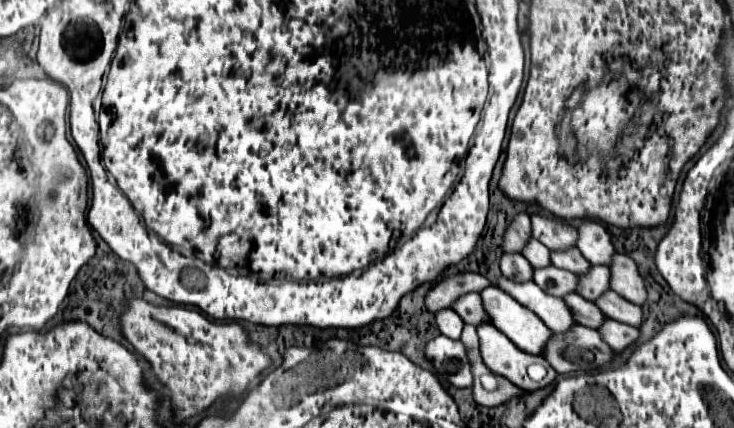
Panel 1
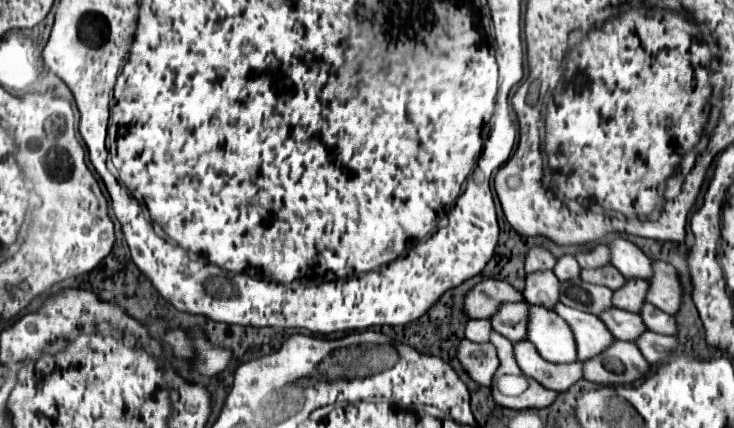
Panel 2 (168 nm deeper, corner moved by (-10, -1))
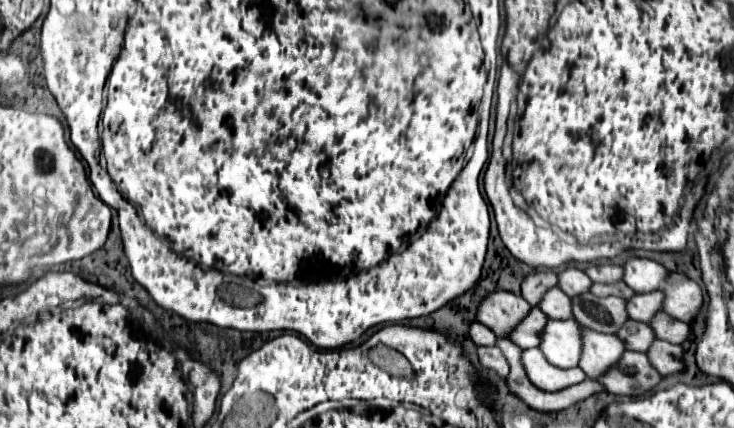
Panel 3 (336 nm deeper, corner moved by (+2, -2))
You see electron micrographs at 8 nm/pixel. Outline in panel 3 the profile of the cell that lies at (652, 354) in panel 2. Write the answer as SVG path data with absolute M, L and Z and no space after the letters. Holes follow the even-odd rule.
M654 340L652 346L646 352L648 360L652 366L656 366L656 370L662 376L668 376L672 372L680 372L684 368L682 362L682 346L674 346L670 342L662 342L662 340Z

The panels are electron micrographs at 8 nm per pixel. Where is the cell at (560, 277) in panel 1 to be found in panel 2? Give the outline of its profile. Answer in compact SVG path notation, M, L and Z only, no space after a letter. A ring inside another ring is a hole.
M582 279L574 281L564 281L562 287L562 303L568 307L576 307L580 311L600 315L608 309L612 309L612 289L608 287L598 287L592 283L586 283Z

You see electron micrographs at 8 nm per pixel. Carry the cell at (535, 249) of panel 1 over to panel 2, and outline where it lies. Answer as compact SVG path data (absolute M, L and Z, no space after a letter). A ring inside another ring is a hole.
M564 255L558 259L558 265L554 267L554 273L560 281L570 281L580 277L580 265L574 255Z

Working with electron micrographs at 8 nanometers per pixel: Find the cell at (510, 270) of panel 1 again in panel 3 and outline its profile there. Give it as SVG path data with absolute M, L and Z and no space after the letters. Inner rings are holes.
M550 288L538 308L548 316L548 318L572 318L572 308L570 308L570 298L560 290L560 288Z

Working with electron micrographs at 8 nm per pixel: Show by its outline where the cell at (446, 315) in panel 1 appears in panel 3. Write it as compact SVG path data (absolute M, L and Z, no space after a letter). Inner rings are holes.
M472 322L470 324L470 330L468 330L468 336L470 340L476 344L476 346L492 346L496 342L496 334L492 330L488 330L484 324L480 322Z

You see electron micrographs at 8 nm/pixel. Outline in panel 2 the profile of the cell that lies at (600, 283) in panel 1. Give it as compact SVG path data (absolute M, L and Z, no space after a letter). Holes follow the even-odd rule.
M630 279L622 289L614 291L614 305L624 311L640 313L642 305L646 303L646 293L648 293L648 281Z

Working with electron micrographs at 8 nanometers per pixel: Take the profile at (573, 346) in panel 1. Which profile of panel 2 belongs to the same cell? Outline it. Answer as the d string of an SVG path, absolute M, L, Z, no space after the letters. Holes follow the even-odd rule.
M614 341L604 353L584 363L584 379L598 385L628 385L650 371L650 363L642 357L634 343Z

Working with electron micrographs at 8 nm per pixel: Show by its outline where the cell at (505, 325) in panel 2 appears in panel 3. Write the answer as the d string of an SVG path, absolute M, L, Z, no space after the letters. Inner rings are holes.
M530 308L530 312L510 330L508 338L520 346L522 350L526 348L536 348L538 342L540 342L540 330L544 328L544 322L546 322L546 314L540 310L540 308Z

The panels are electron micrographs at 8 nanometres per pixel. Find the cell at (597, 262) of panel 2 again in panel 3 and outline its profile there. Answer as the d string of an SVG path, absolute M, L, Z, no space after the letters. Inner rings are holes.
M616 264L588 266L584 272L588 278L592 278L592 282L618 282L618 280L622 280L622 268Z

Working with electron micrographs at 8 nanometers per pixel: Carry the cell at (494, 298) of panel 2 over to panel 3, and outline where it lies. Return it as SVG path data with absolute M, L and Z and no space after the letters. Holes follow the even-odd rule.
M496 290L486 294L482 302L478 304L476 320L484 326L488 326L498 338L506 338L510 326L516 326L524 314L528 314L530 306L524 302L522 296L506 292L506 290Z

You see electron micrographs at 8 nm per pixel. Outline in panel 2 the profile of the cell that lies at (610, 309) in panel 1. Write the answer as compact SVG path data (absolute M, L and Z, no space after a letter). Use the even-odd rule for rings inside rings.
M646 303L640 317L644 317L644 323L650 331L660 335L676 335L676 319L660 309L656 309L652 303Z

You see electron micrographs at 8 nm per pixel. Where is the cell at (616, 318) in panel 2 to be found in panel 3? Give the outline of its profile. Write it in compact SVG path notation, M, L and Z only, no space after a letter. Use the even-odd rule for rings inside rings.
M626 320L624 326L616 332L616 336L626 344L628 350L638 350L638 352L646 352L652 340L656 338L648 324L634 322L634 320Z

